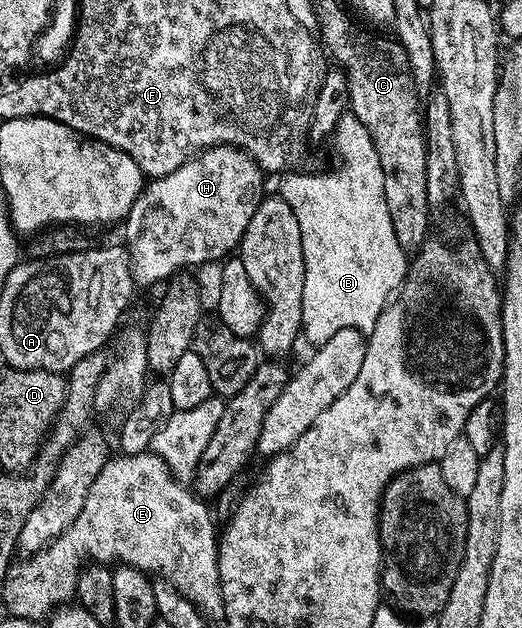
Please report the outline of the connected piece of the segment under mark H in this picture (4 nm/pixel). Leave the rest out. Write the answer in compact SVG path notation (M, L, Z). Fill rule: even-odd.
M223 144L203 151L164 178L150 180L123 222L136 286L162 284L193 265L230 256L265 197L263 179L259 164L246 152Z

